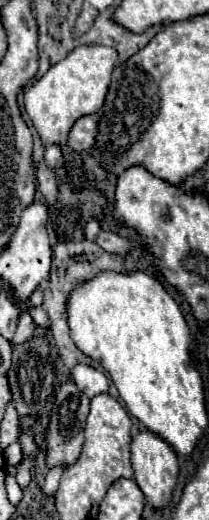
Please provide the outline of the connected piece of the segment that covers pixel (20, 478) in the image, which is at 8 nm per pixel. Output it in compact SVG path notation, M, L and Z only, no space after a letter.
M24 459L24 461L20 463L20 467L18 467L18 475L16 475L16 481L18 481L18 485L20 485L22 489L28 487L28 483L30 483L30 463L28 463L28 459Z

